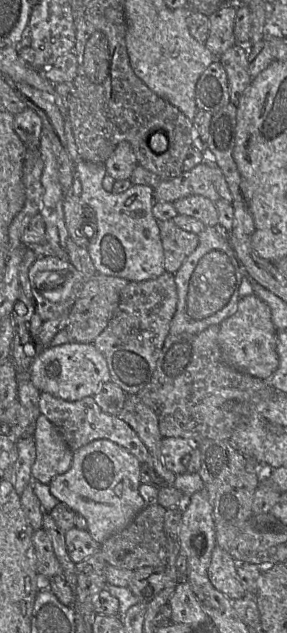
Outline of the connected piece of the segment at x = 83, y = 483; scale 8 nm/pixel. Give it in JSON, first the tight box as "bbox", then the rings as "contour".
{"bbox":[48,439,146,544],"contour":[[[99,439],[73,452],[70,468],[48,484],[50,493],[75,514],[83,516],[91,537],[102,544],[126,527],[146,506],[139,493],[139,460],[123,447],[107,439]]]}

